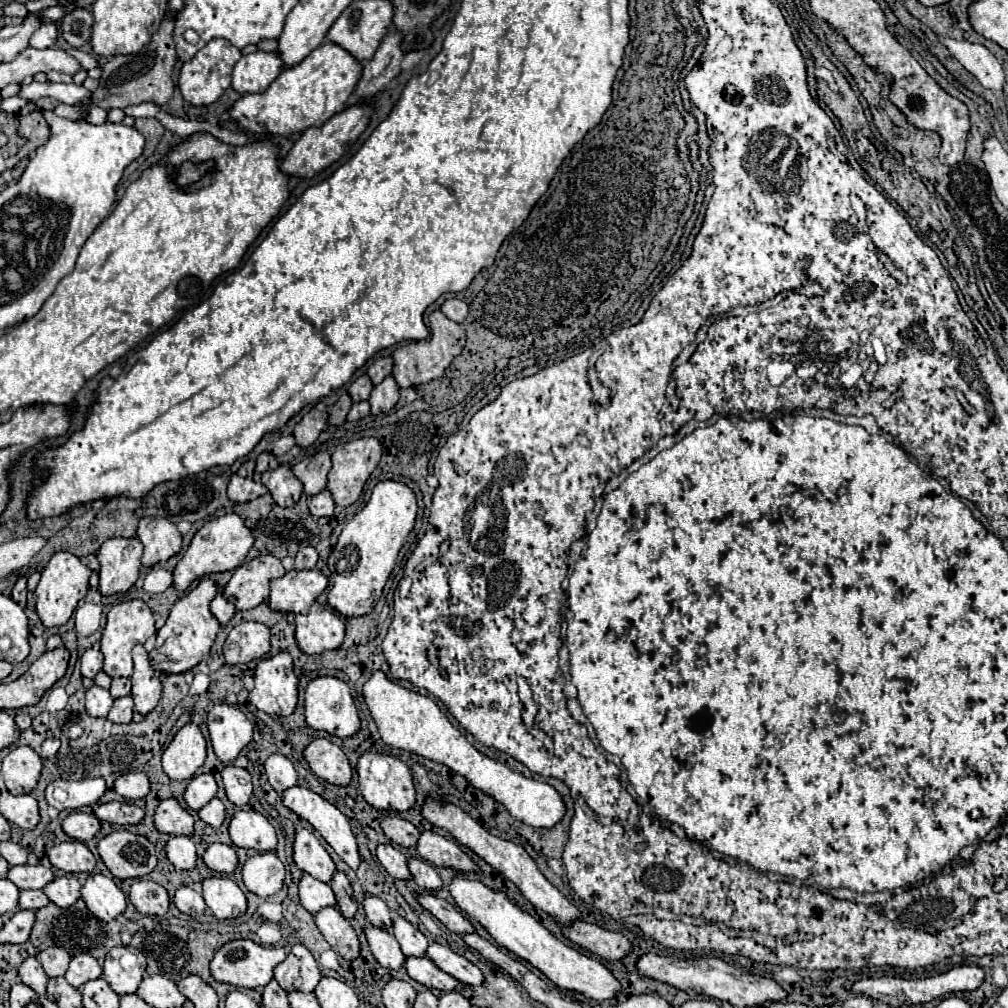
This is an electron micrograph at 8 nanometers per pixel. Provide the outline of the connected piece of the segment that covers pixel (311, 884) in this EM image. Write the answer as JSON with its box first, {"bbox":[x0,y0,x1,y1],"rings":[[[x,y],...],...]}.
{"bbox":[299,874,337,914],"rings":[[[303,874],[301,882],[299,882],[299,898],[301,898],[303,908],[307,912],[311,912],[311,914],[317,914],[319,910],[323,910],[327,906],[335,906],[337,904],[331,886],[325,884],[325,882],[315,880],[309,874]]]}

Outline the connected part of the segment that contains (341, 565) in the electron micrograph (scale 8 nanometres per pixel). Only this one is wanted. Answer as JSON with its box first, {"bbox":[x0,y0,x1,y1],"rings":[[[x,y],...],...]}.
{"bbox":[327,480,417,618],"rings":[[[389,480],[379,482],[373,488],[367,506],[345,524],[345,528],[337,536],[333,552],[327,558],[327,568],[333,580],[327,602],[335,612],[353,618],[369,614],[373,610],[375,602],[381,598],[391,570],[395,568],[399,550],[415,526],[415,514],[417,502],[409,486]]]}

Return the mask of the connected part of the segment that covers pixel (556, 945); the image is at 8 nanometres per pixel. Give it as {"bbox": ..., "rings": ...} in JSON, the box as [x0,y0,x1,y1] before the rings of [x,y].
{"bbox":[451,876,621,1000],"rings":[[[457,876],[451,882],[451,896],[465,914],[469,914],[477,922],[481,922],[481,926],[493,936],[493,940],[499,946],[503,946],[503,948],[511,950],[515,956],[527,960],[531,966],[541,970],[559,988],[575,990],[593,1000],[607,1000],[621,992],[621,984],[613,978],[613,974],[601,962],[597,962],[597,960],[577,952],[575,948],[567,946],[565,942],[557,940],[551,932],[547,932],[539,924],[537,918],[519,910],[505,896],[505,892],[495,892],[495,890],[489,890],[487,886],[483,886],[479,880],[469,880],[465,876]]]}

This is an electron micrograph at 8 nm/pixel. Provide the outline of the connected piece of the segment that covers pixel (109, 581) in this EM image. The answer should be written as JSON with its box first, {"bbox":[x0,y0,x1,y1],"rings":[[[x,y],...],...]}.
{"bbox":[97,538,143,596],"rings":[[[109,538],[97,552],[101,564],[99,592],[103,596],[127,592],[139,576],[143,546],[137,538]]]}

